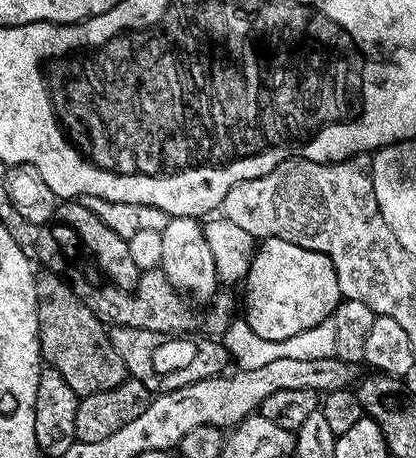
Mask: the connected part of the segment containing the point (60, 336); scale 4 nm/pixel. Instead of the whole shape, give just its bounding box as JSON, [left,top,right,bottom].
[35,270,127,398]

